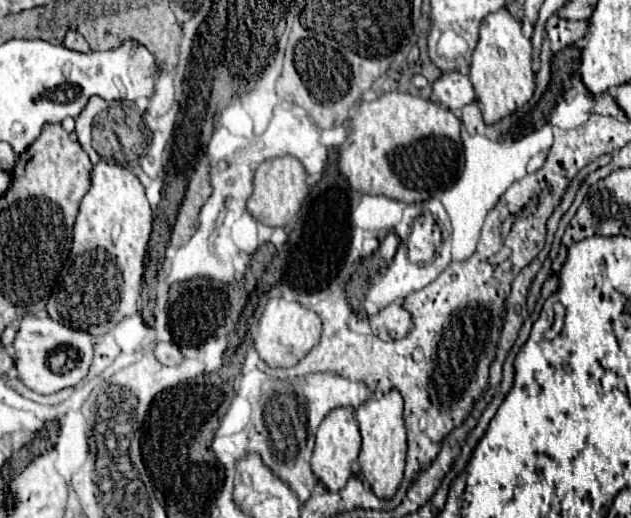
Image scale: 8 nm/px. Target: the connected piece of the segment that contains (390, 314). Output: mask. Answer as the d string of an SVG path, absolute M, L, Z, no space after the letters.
M389 304L387 308L379 310L379 314L367 316L367 320L371 332L381 340L405 338L413 328L411 314L401 304Z

